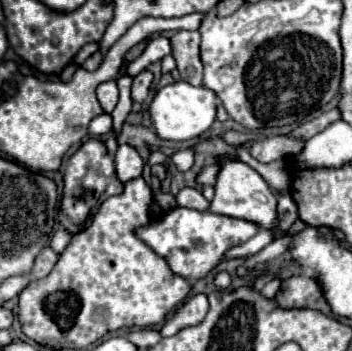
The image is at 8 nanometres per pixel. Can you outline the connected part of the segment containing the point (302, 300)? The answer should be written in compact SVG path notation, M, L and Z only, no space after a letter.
M298 275L298 277L290 277L290 279L282 281L282 287L274 299L284 309L308 307L308 309L318 309L328 317L336 317L332 313L328 301L324 299L324 291L322 291L320 283L314 277Z

